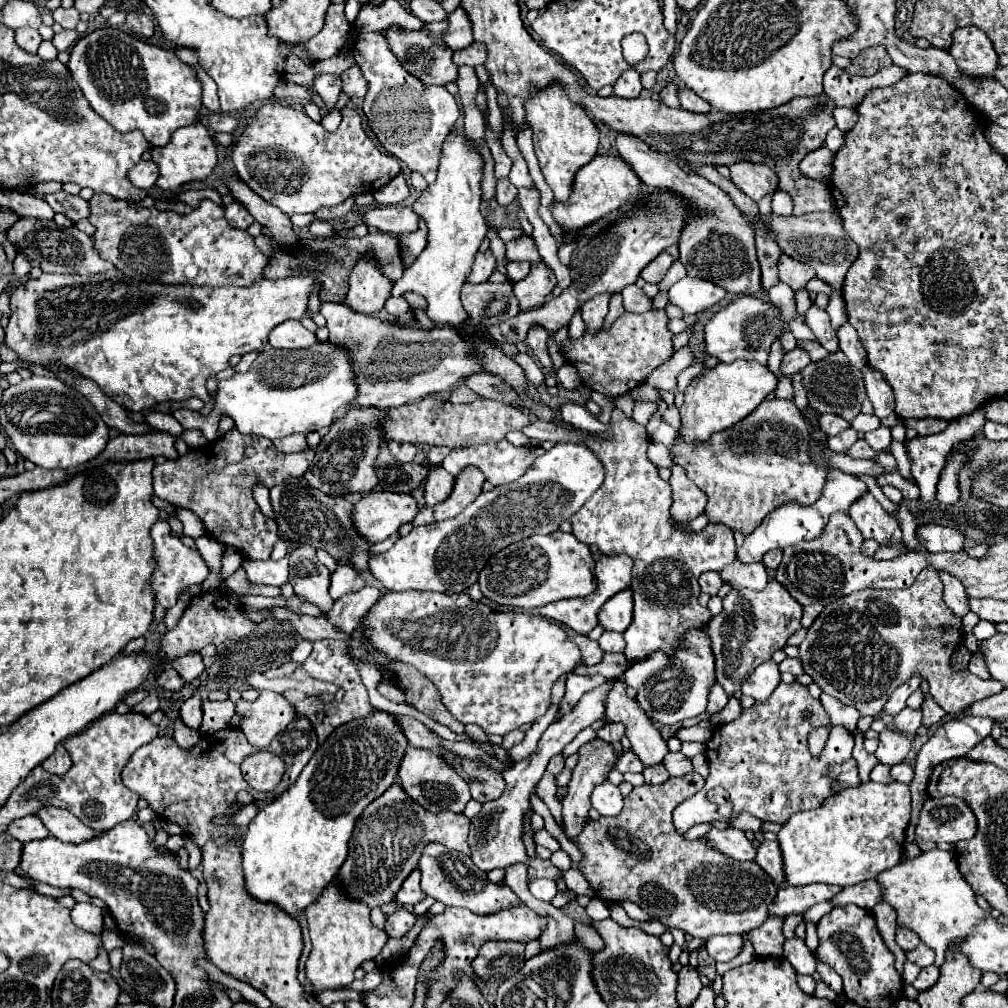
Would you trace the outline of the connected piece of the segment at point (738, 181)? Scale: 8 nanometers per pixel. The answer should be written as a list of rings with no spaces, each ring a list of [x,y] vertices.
[[[739,161],[735,163],[731,169],[731,181],[745,193],[749,195],[753,201],[763,199],[769,193],[777,191],[779,185],[779,177],[773,169],[769,169],[767,165],[761,163],[745,163]]]

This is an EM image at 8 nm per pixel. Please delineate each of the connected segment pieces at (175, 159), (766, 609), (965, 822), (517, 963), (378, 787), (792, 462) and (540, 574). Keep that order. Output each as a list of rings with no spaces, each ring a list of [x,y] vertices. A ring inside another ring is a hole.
[[[201,123],[193,127],[187,125],[187,127],[177,129],[165,147],[153,147],[151,159],[159,167],[159,179],[155,185],[163,191],[175,191],[189,181],[205,181],[213,173],[217,165],[217,145]]]
[[[771,579],[763,591],[733,589],[723,597],[723,611],[711,619],[707,635],[715,655],[715,677],[729,695],[739,691],[755,667],[769,661],[771,655],[783,649],[787,639],[801,629],[801,611],[803,607],[775,579]]]
[[[957,797],[929,799],[923,805],[915,841],[935,841],[935,843],[957,843],[973,837],[977,831],[977,821],[973,811]]]
[[[487,941],[471,963],[473,973],[483,981],[503,983],[525,963],[523,951],[525,945],[515,941]]]
[[[375,711],[371,717],[339,725],[327,741],[319,745],[311,761],[301,771],[297,783],[281,793],[281,797],[265,805],[243,833],[241,849],[247,891],[259,901],[279,905],[289,915],[295,915],[315,903],[325,885],[335,879],[347,857],[347,845],[357,817],[373,799],[393,785],[407,747],[409,743],[397,725],[395,715],[387,711]]]
[[[763,401],[757,411],[707,441],[707,445],[689,445],[677,441],[671,449],[673,461],[681,465],[687,477],[709,497],[705,515],[709,523],[723,523],[741,535],[753,533],[773,509],[787,501],[813,505],[825,483],[825,467],[809,461],[809,425],[793,401]]]
[[[553,531],[549,535],[533,535],[521,539],[495,553],[479,573],[483,597],[497,605],[539,609],[547,603],[571,597],[587,597],[595,591],[593,557],[585,543],[571,533]]]

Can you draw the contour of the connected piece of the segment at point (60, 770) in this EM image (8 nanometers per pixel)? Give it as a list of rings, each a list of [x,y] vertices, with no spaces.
[[[57,745],[55,753],[53,753],[49,759],[45,759],[45,761],[41,763],[41,767],[43,767],[45,771],[49,771],[49,773],[63,775],[63,773],[67,773],[67,771],[71,769],[71,757],[69,757],[69,753],[67,753],[67,749],[65,749],[63,745]]]

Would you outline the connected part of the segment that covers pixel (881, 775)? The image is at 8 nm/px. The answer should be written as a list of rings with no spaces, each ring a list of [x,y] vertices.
[[[875,765],[875,769],[871,771],[871,779],[877,783],[891,783],[893,777],[889,775],[889,765]]]

